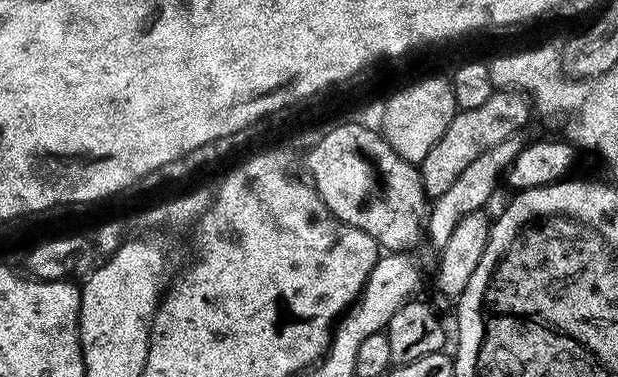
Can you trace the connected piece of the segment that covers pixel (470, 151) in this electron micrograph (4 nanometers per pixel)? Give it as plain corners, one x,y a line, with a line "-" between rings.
516,90
493,91
492,96
482,102
482,106
457,111
450,126
446,126
442,138
430,146
426,158
418,165
426,196
435,198
446,194
458,174
462,174
462,170
466,170
466,166
470,166
478,154
486,154
490,146
498,146
498,142
519,133
519,128
528,120
528,112
530,116
529,101

